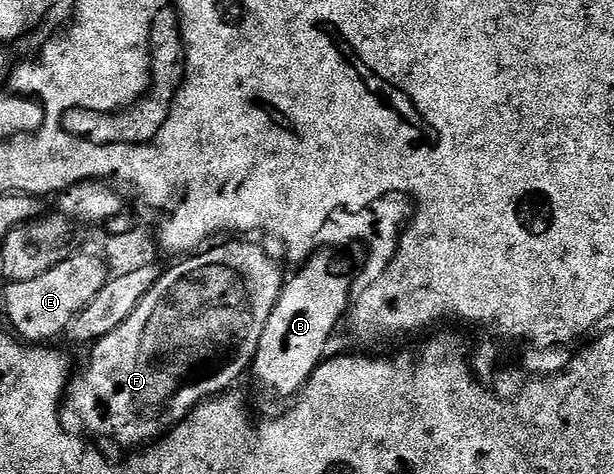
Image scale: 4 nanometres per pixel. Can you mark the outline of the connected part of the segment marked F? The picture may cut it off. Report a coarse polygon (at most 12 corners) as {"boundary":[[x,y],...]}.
{"boundary":[[256,242],[165,269],[67,409],[140,448],[251,371],[286,274]]}

